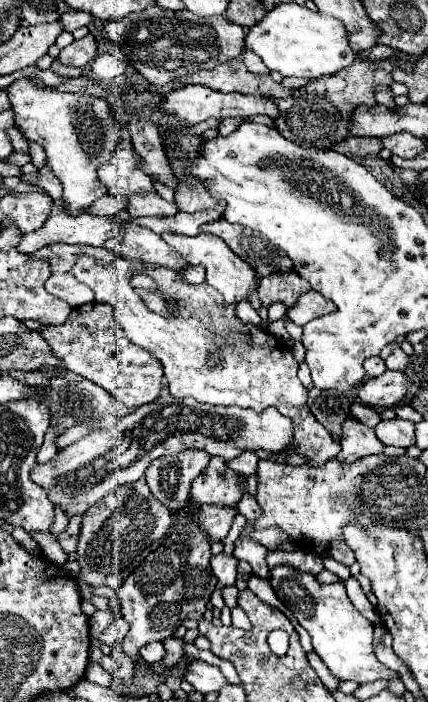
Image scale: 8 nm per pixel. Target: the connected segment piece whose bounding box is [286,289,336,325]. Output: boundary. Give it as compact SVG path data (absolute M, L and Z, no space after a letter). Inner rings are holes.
M306 291L298 297L296 305L288 307L286 315L290 317L290 321L294 321L296 325L306 325L308 321L312 321L314 317L322 317L330 311L334 311L334 303L326 297L322 297L318 291Z

